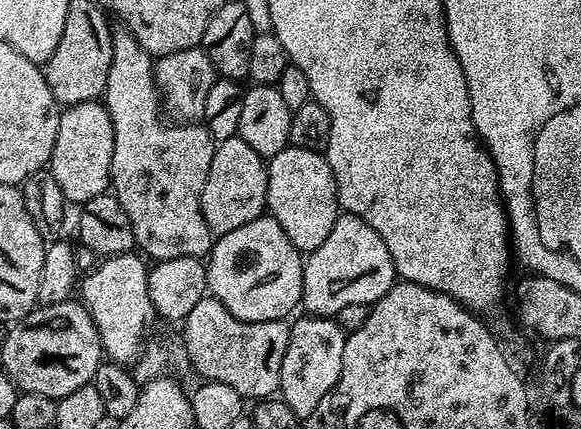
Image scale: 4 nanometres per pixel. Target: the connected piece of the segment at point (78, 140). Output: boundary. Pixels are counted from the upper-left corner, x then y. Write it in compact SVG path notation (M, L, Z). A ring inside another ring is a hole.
M102 102L78 103L60 114L57 141L53 145L49 170L57 185L61 185L61 193L65 193L68 204L82 205L93 197L108 194L114 136L113 121Z

